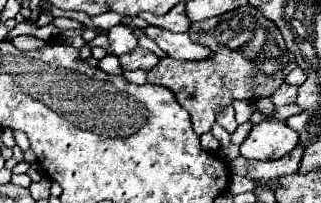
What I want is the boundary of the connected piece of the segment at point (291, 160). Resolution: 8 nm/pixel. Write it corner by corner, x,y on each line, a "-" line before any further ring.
299,144
291,154
283,156
283,158
277,158
277,160
269,160
269,162
247,160
247,158
239,156
233,162
229,162
229,170
233,174
241,174
249,180
257,180
261,184
271,184
271,182
277,182
281,176
297,172
303,150
305,150
305,146

